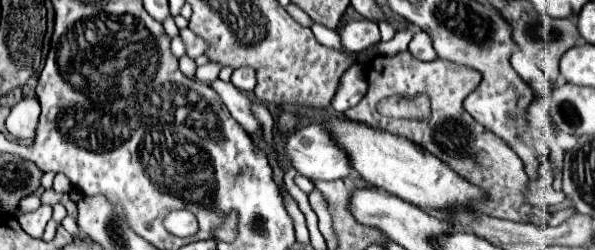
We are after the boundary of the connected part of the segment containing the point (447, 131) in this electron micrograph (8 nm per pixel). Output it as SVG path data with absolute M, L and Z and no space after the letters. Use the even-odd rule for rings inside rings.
M408 50L396 56L376 56L370 62L366 96L360 100L356 108L350 108L350 112L344 112L344 116L350 120L374 124L384 130L406 136L408 140L416 142L430 154L436 154L436 158L440 158L446 166L450 166L458 176L462 176L464 180L468 180L470 184L486 192L488 198L476 200L472 204L476 212L490 214L496 218L506 218L506 220L530 222L530 204L524 196L524 190L528 186L528 176L524 172L522 160L504 140L500 140L494 132L478 124L462 108L464 98L478 84L480 84L478 72L472 72L468 68L456 68L456 64L444 64L442 60L422 62L422 60L416 60ZM418 94L426 94L430 98L432 112L428 118L398 120L398 118L386 118L378 112L378 104L390 96L400 96L410 100Z

